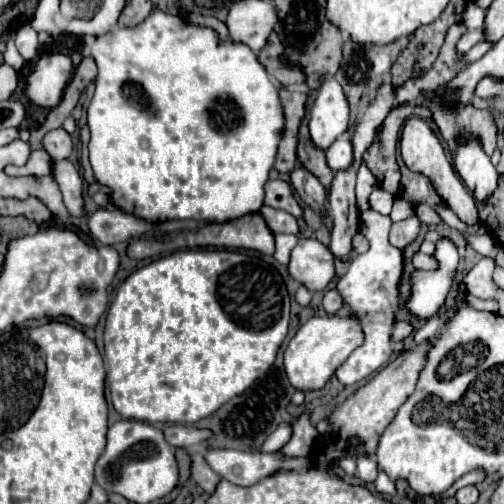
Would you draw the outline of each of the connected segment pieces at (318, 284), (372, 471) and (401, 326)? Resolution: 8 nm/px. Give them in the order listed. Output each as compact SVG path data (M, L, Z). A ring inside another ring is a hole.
M299 236L299 244L291 252L289 274L307 286L307 290L325 290L335 276L335 256L315 238Z
M357 454L355 458L357 462L357 476L363 480L363 482L375 482L377 478L377 462L375 462L375 456L369 456L369 454Z
M397 322L397 324L395 324L395 330L393 330L393 334L391 334L391 340L393 340L393 342L403 340L403 338L409 336L411 332L413 332L411 322Z

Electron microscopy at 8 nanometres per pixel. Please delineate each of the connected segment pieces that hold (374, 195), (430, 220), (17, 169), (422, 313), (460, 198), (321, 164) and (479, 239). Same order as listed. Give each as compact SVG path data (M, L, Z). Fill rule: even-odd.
M377 185L369 196L370 208L383 215L389 215L392 210L395 197L385 192L381 186Z
M417 204L415 214L417 214L417 218L419 218L423 224L439 224L439 222L441 222L441 218L437 216L437 212L435 212L429 204Z
M31 152L29 160L23 166L7 166L5 174L11 176L47 176L51 174L53 162L47 152Z
M449 238L435 242L433 258L437 260L435 270L413 270L409 276L409 300L405 308L411 320L429 320L439 314L453 290L455 272L459 266L457 246Z
M409 118L405 122L403 132L401 132L401 140L399 140L399 150L401 150L401 158L403 158L405 166L409 170L413 170L413 172L425 174L431 180L431 184L437 190L437 194L441 196L441 200L457 214L457 218L461 222L465 222L467 226L481 222L479 220L479 212L477 212L477 204L475 204L475 196L469 192L469 188L465 188L465 184L457 176L453 164L445 156L445 150L441 146L441 142L437 140L437 136L433 134L433 130L427 126L425 120Z
M307 120L301 122L299 126L299 136L297 136L297 158L301 162L303 168L307 168L309 172L313 172L319 182L323 186L331 186L333 180L333 172L329 170L329 166L325 164L325 154L321 148L313 146L311 138L309 138L309 130L307 130Z
M459 232L459 234L481 256L491 256L493 258L497 254L497 250L499 250L499 246L497 246L497 242L495 242L495 238L491 234L467 234L467 232Z

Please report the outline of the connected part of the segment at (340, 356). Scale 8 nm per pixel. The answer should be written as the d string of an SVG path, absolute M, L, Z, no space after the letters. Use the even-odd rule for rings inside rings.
M315 316L305 322L291 338L285 350L285 372L297 390L319 390L347 360L347 356L363 344L363 330L357 316Z

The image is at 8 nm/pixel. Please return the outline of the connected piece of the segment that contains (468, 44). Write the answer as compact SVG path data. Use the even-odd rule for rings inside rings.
M471 30L471 32L465 32L465 34L459 38L455 50L457 50L457 52L467 52L467 50L473 48L481 38L483 38L483 30Z

